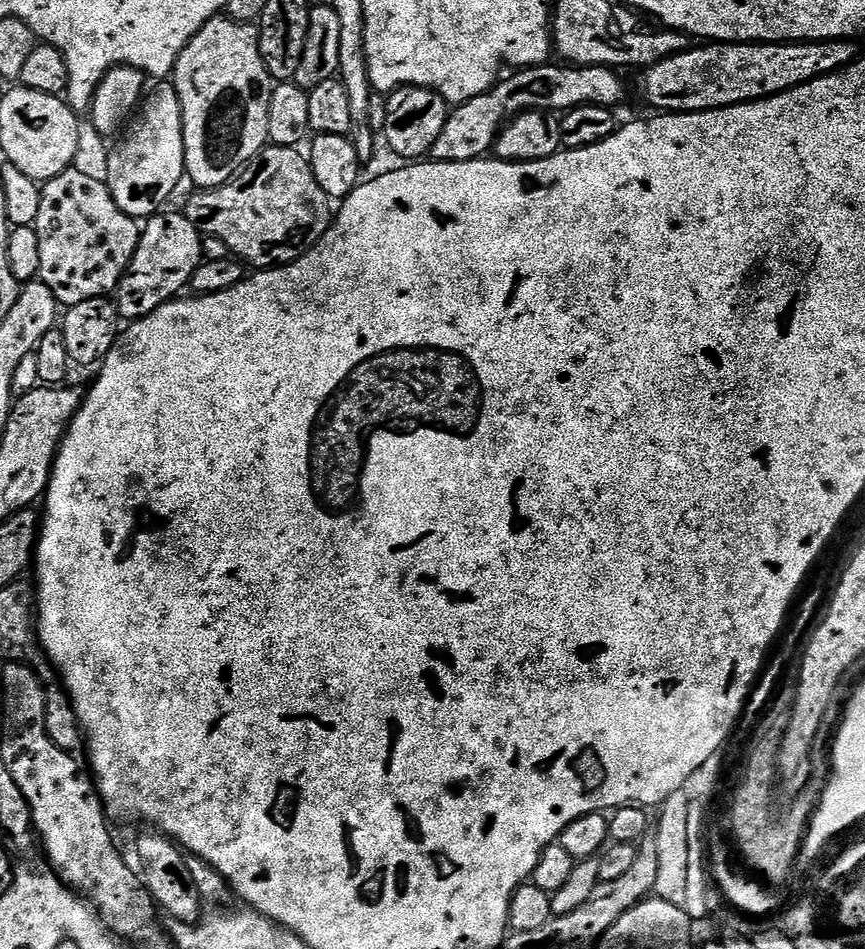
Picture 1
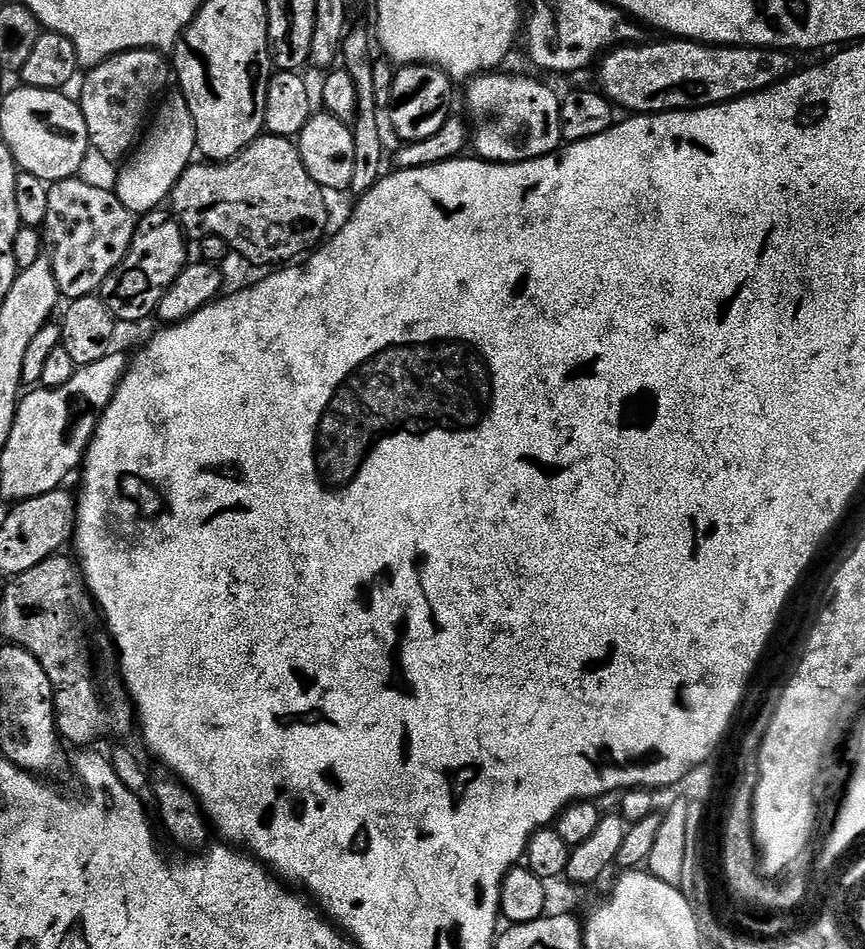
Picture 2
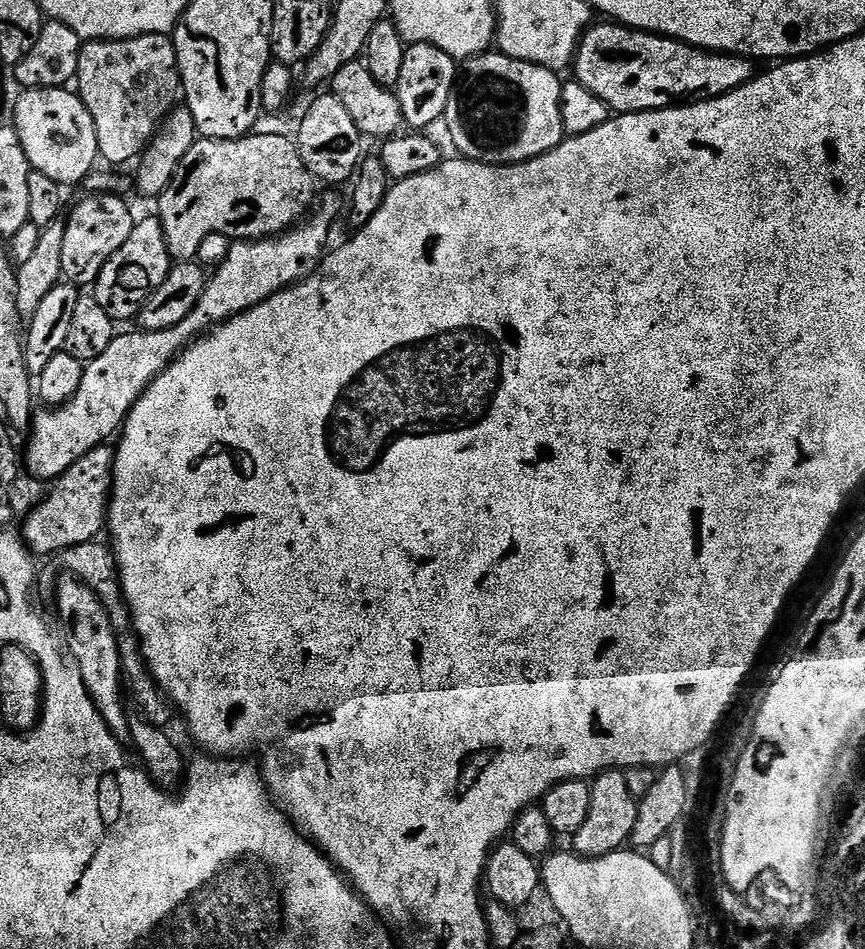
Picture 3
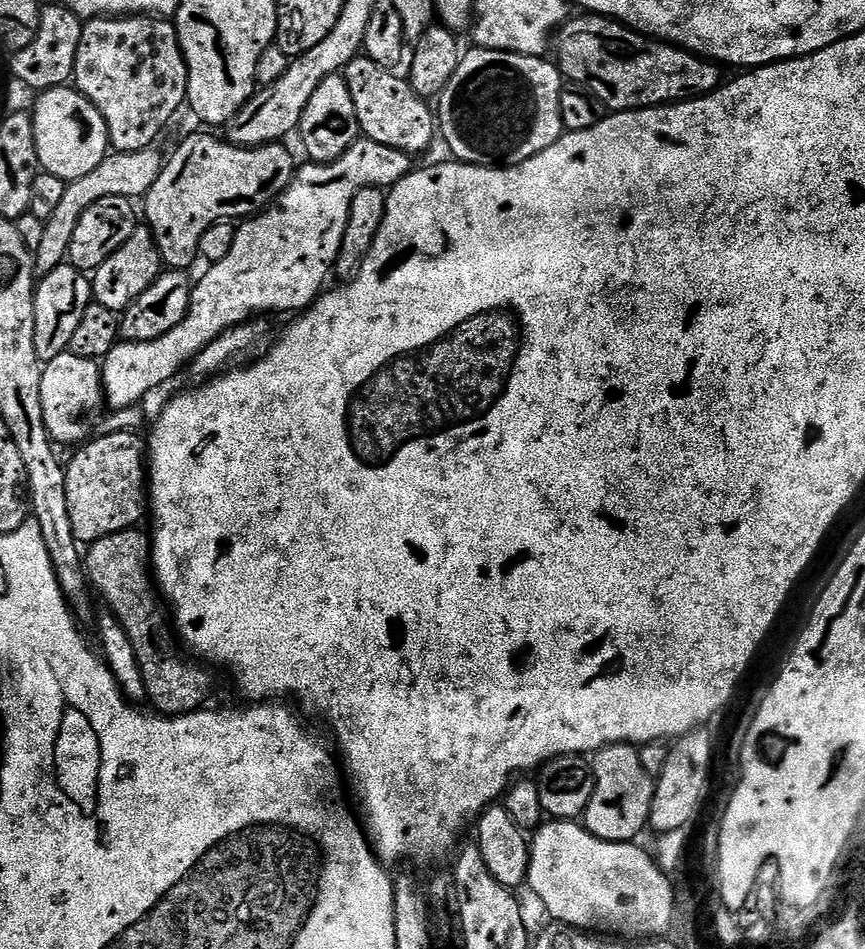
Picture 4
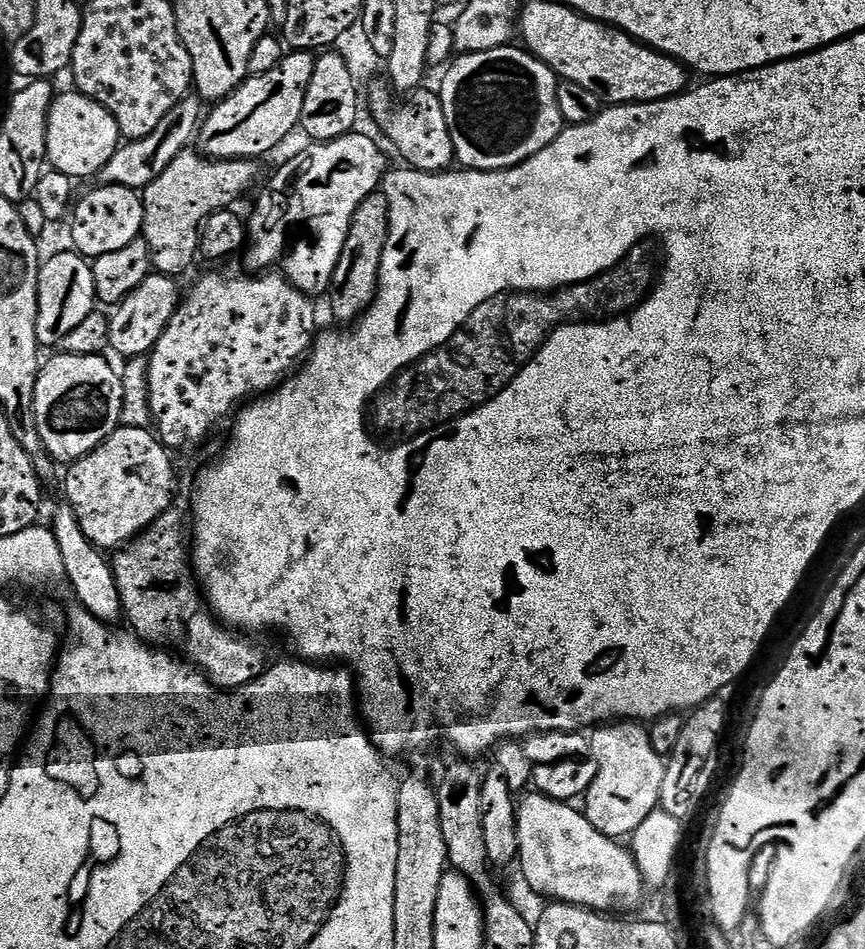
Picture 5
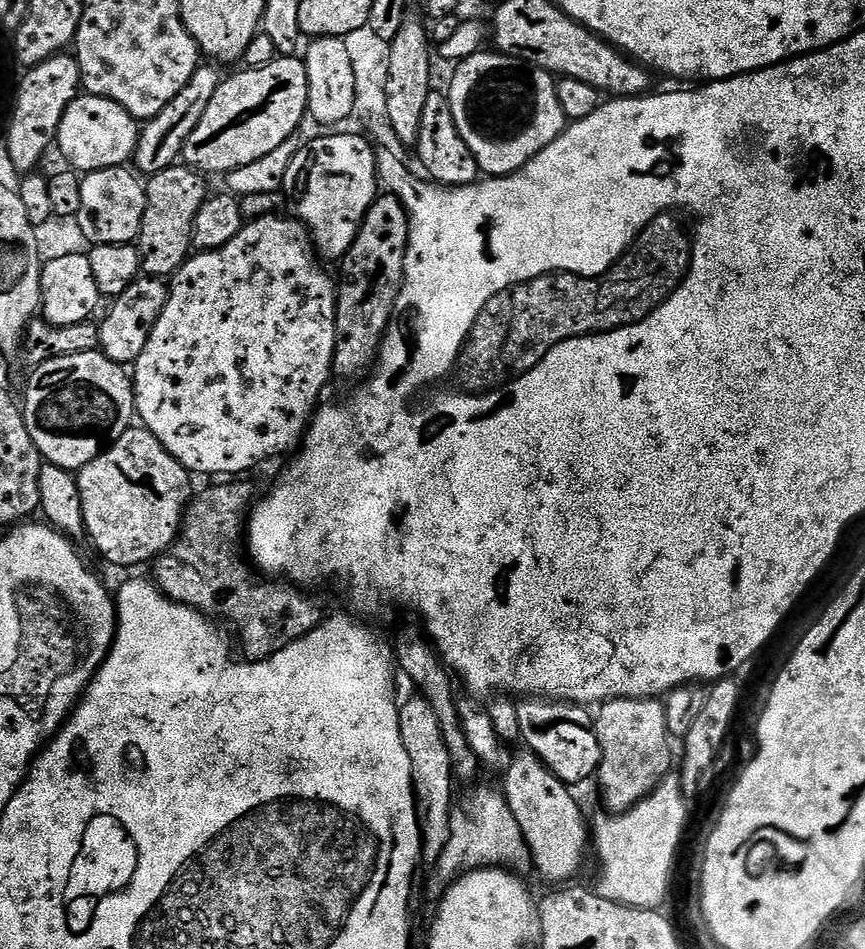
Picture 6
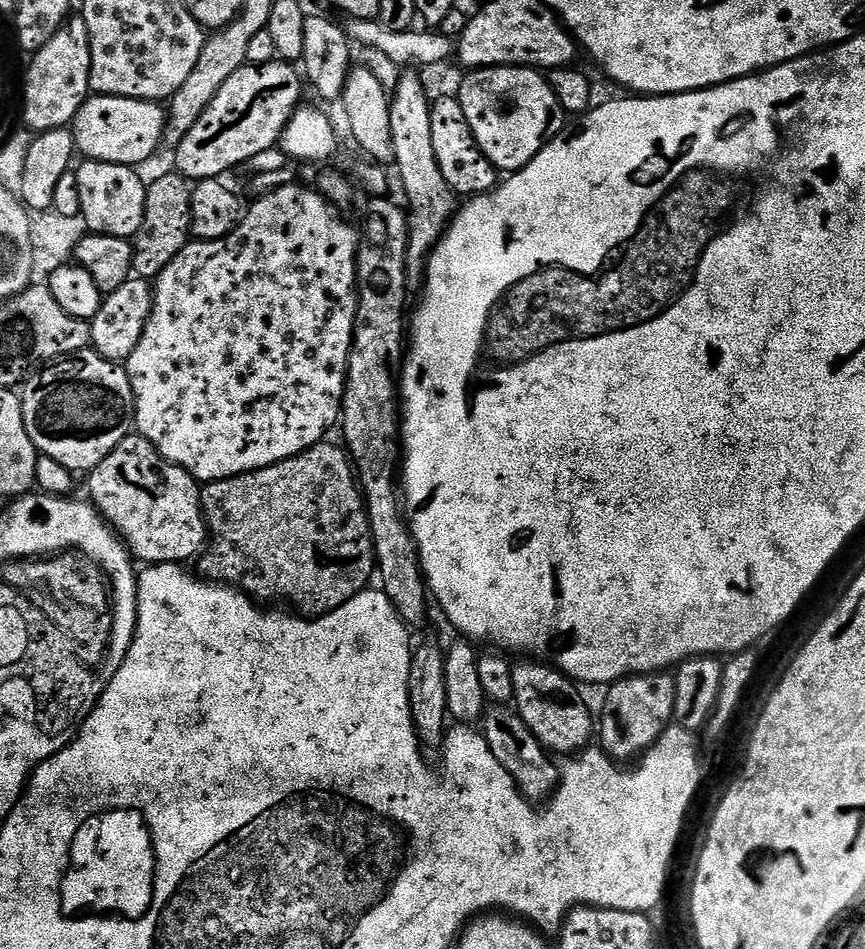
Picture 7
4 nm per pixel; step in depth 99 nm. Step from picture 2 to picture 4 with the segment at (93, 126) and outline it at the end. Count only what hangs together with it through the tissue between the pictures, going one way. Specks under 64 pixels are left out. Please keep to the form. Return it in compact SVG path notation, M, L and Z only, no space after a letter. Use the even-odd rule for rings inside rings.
M137 14L135 16L98 16L89 19L82 30L82 42L78 42L78 58L74 62L74 87L89 100L89 102L102 114L106 122L108 131L108 143L116 152L137 152L153 147L157 143L156 139L160 136L160 131L171 122L176 116L176 111L185 107L188 98L188 67L184 61L184 55L178 42L176 25L171 19L159 16L149 16L147 14Z

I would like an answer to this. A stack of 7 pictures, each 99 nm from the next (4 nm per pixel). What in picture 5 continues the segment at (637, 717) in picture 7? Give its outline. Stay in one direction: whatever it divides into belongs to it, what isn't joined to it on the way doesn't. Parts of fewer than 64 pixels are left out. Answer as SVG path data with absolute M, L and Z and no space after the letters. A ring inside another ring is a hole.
M640 722L605 723L591 733L590 739L594 758L598 762L598 774L583 797L582 811L594 826L594 830L613 838L631 837L632 833L638 830L638 826L642 826L642 822L646 822L646 818L650 818L650 814L660 808L662 778L666 778L668 769L665 757L660 756L658 750L654 750L648 728Z

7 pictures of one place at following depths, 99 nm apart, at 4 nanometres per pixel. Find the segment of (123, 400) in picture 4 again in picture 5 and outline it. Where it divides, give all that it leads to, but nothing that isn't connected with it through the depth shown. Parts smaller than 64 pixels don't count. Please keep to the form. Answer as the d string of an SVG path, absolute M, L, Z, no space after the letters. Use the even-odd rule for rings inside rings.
M354 131L342 138L322 140L307 145L297 156L292 156L276 172L272 180L272 189L268 196L260 200L256 208L256 217L247 225L246 253L249 269L272 270L277 266L289 282L307 296L319 298L332 286L334 270L338 258L342 258L342 246L346 246L346 234L350 234L350 222L354 222L354 210L362 206L362 198L381 187L385 172L389 171L389 157L374 146L374 142Z

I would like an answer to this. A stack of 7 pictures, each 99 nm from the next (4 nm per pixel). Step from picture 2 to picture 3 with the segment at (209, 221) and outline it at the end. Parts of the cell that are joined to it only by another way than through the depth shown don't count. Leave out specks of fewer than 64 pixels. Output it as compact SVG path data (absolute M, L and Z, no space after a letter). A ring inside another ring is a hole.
M259 132L236 140L200 138L194 146L190 146L190 150L186 150L186 158L178 162L174 178L170 178L166 190L158 198L158 219L166 234L166 246L173 261L195 261L202 240L210 234L226 235L232 242L266 240L296 227L309 215L308 207L316 196L317 185L298 154L295 139L288 137L287 140L276 132Z

